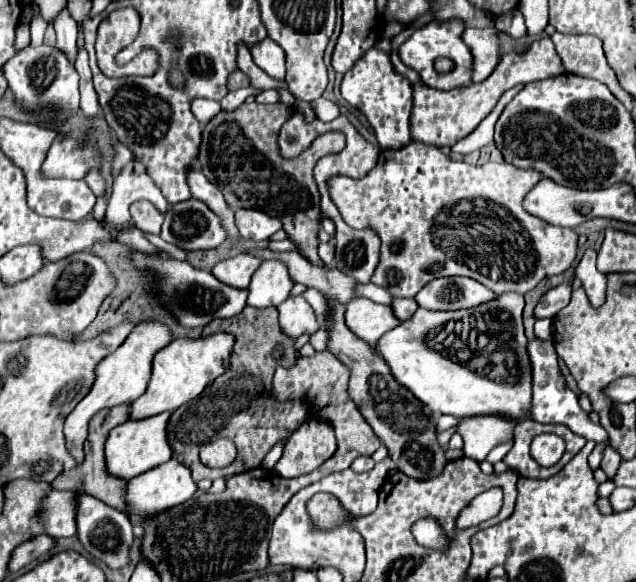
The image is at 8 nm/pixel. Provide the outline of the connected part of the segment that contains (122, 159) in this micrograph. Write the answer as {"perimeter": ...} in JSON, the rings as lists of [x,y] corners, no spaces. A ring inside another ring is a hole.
{"perimeter":[[[117,143],[117,157],[114,158],[112,164],[112,174],[117,175],[117,173],[121,171],[121,167],[126,165],[131,157],[133,157],[133,153],[131,153],[131,151],[129,151],[125,145]]]}

